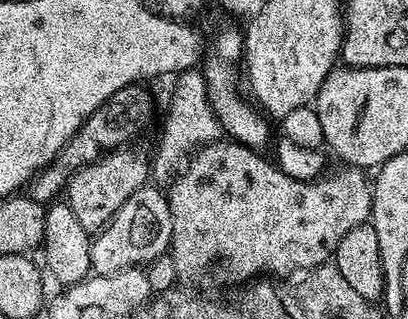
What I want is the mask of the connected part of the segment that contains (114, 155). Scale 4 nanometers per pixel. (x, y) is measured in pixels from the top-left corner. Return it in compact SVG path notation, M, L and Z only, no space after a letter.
M118 149L104 154L70 177L67 202L75 217L79 217L79 225L83 225L85 231L96 233L106 227L112 221L114 213L123 205L123 201L127 201L131 193L150 182L150 160L144 159L137 151L129 150L131 149Z

